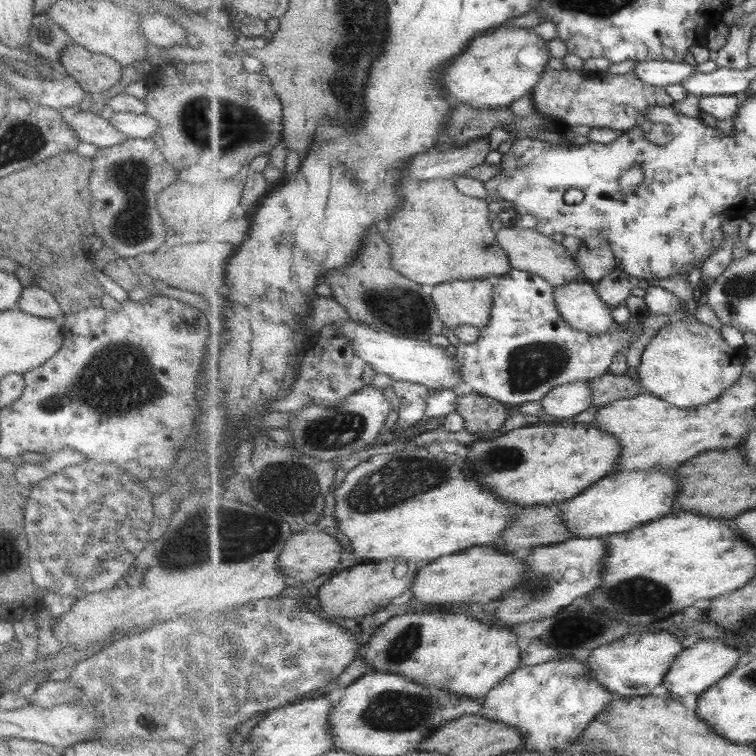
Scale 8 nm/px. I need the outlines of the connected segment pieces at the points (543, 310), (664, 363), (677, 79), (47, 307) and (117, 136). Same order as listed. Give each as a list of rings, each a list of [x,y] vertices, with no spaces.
[[[512,269],[505,276],[491,275],[489,279],[495,289],[490,325],[481,329],[480,339],[475,344],[465,344],[463,341],[455,344],[458,346],[457,358],[463,379],[460,387],[462,395],[476,393],[493,398],[503,405],[523,405],[531,401],[543,401],[555,388],[577,383],[579,380],[591,381],[609,373],[615,357],[623,354],[632,342],[626,332],[626,326],[632,323],[630,320],[617,325],[610,332],[597,336],[573,328],[558,311],[556,287],[549,284],[543,276]]]
[[[690,312],[681,320],[672,320],[657,331],[645,347],[638,369],[639,379],[646,393],[660,397],[681,409],[699,408],[717,401],[729,388],[737,383],[744,374],[743,348],[732,348],[723,336],[712,326],[703,324]]]
[[[650,60],[637,62],[633,72],[649,86],[666,87],[672,84],[682,84],[686,78],[697,73],[695,66],[684,61]]]
[[[35,284],[22,288],[15,308],[39,318],[53,319],[54,316],[63,314],[55,299]]]
[[[65,107],[61,109],[60,115],[67,126],[77,134],[79,140],[94,144],[98,148],[110,147],[128,139],[113,128],[108,120],[89,110],[82,111],[77,107]]]

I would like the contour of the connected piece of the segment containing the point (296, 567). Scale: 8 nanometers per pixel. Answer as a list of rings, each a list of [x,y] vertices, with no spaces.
[[[317,528],[294,533],[280,554],[280,569],[292,582],[313,580],[333,570],[341,552],[341,541]]]

